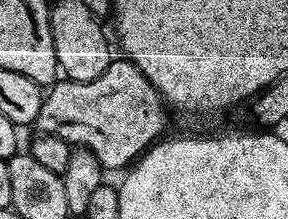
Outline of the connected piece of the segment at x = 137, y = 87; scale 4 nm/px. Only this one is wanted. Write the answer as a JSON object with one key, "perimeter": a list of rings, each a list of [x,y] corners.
{"perimeter":[[[115,58],[105,72],[92,81],[63,78],[50,85],[41,102],[41,114],[37,114],[33,128],[38,135],[56,136],[76,149],[92,152],[105,170],[123,170],[138,160],[166,133],[163,132],[167,128],[166,111],[168,109],[165,107],[163,95],[153,86],[153,82],[149,82],[149,78],[145,78],[145,74],[141,74],[141,70],[137,70],[132,60]]]}

